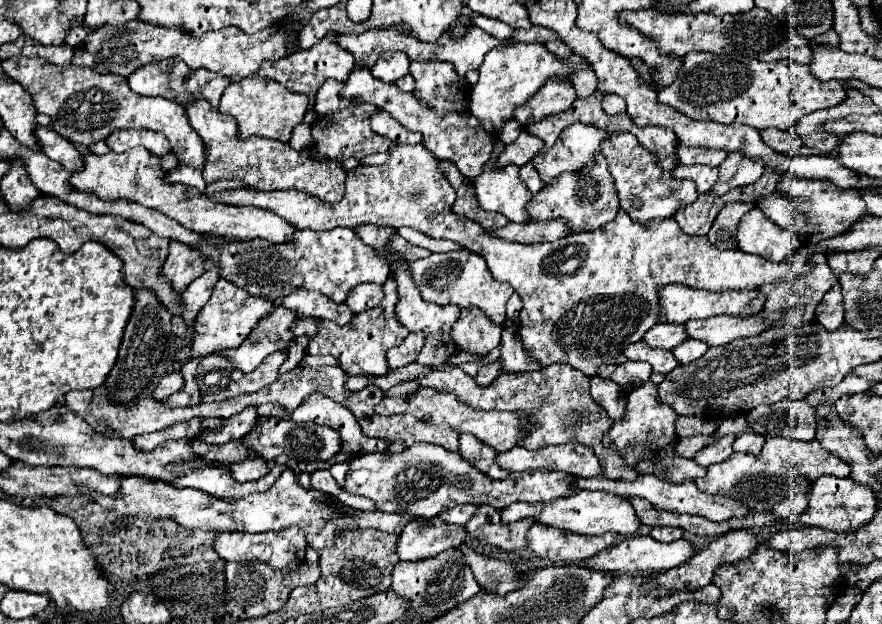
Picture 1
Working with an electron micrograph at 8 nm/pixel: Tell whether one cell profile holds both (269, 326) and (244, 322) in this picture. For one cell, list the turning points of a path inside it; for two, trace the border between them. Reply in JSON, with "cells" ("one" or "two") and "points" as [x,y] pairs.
{"cells":"two","points":[[215,353],[240,346],[247,339],[251,330],[259,323],[259,320],[262,317],[268,316],[268,313],[273,312],[276,305]]}

